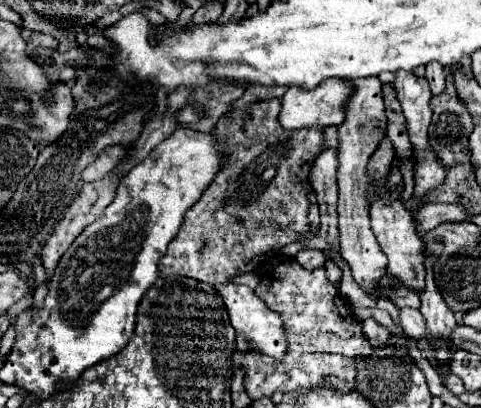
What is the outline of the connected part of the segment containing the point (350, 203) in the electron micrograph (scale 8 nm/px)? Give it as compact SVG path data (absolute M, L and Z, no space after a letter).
M379 78L369 80L349 80L357 86L353 92L353 100L349 100L349 108L345 110L345 122L339 126L339 168L337 168L337 186L339 186L339 242L341 256L349 264L353 280L359 284L363 292L369 294L369 288L381 280L387 272L387 256L381 252L375 234L369 222L369 206L367 206L367 162L371 154L377 150L385 136L385 110L381 98L381 82Z

